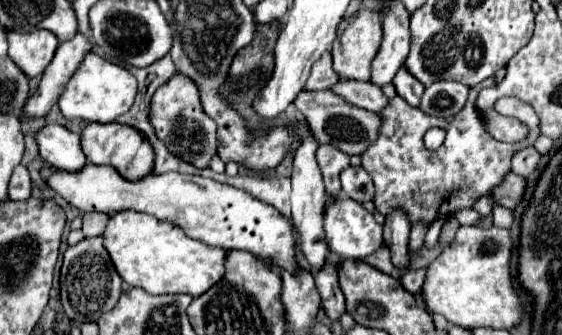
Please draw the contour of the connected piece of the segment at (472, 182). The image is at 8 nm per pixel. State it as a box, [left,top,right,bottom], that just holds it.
[362,68,540,226]

